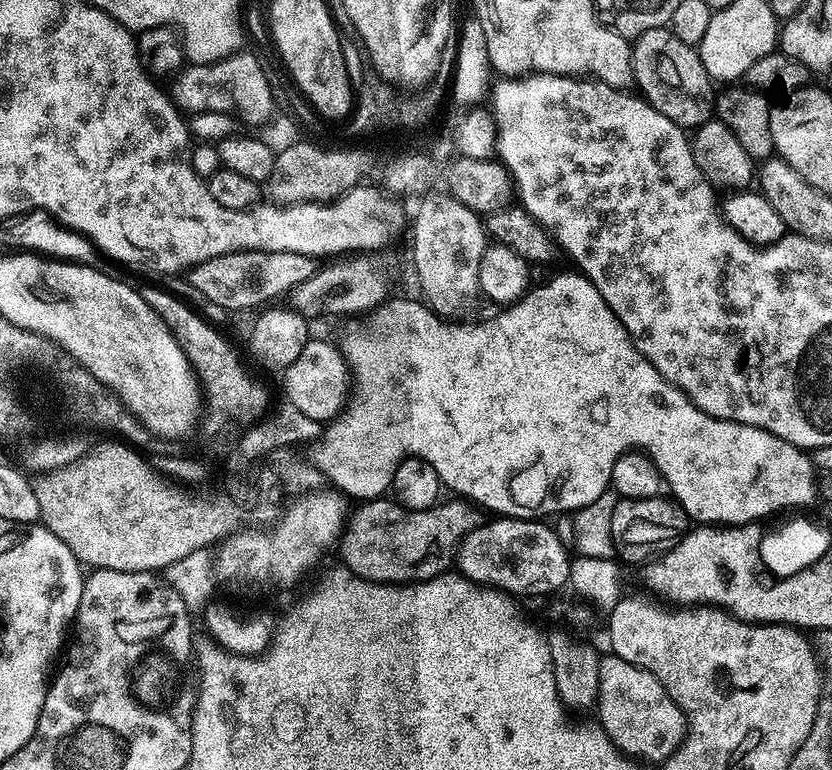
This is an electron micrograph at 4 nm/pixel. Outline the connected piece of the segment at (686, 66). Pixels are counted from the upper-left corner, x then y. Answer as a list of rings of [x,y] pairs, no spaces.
[[[671,27],[646,30],[646,34],[635,37],[632,44],[632,72],[636,86],[640,86],[643,99],[654,105],[666,118],[670,118],[679,128],[695,130],[707,120],[713,119],[717,93],[712,92],[714,81],[706,74],[706,66],[702,66],[699,51],[693,45],[682,42],[675,36]]]

